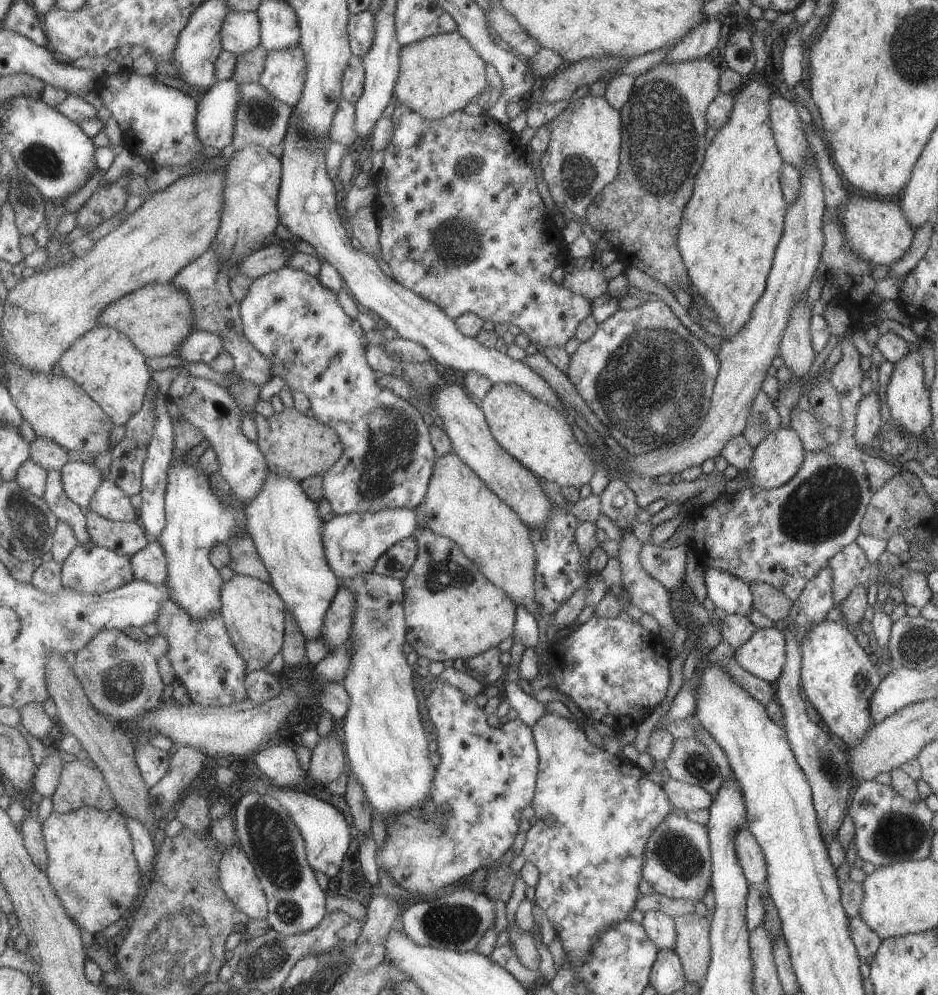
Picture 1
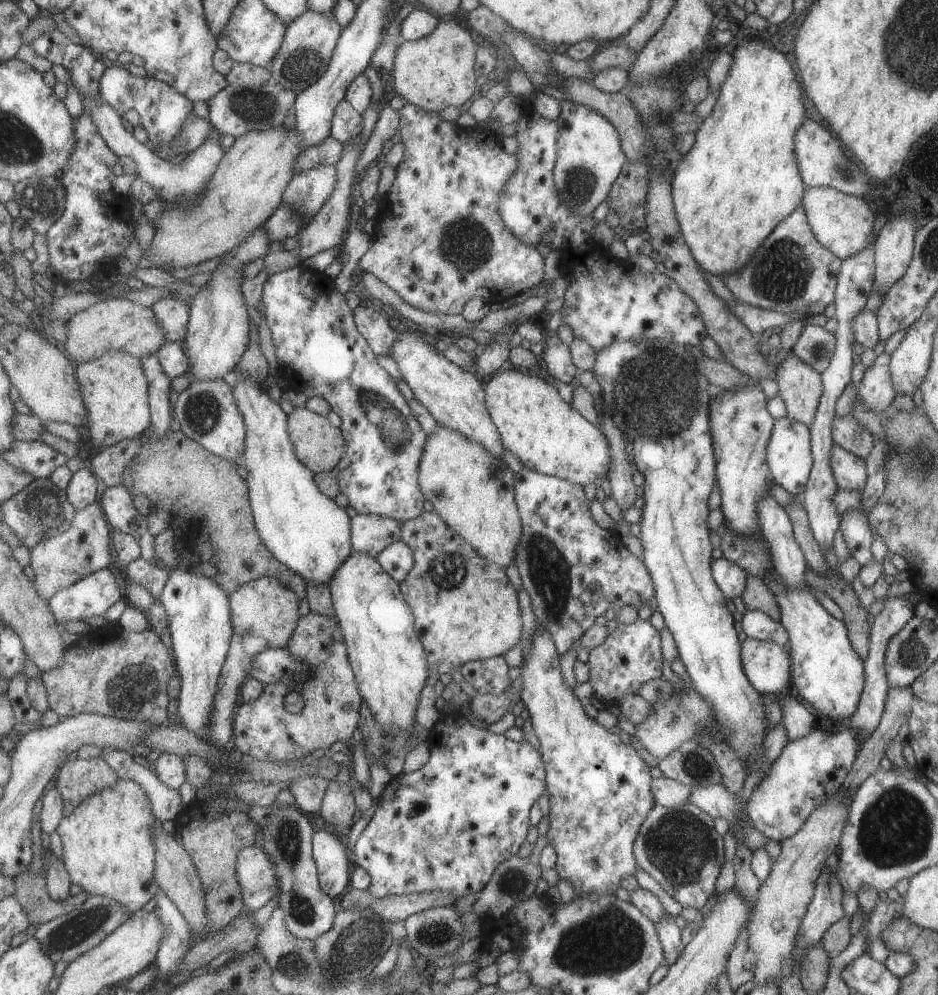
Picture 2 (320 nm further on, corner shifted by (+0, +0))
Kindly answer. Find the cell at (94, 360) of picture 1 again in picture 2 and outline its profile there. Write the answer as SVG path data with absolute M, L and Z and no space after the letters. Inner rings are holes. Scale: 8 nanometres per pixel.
M109 350L103 356L76 365L78 380L82 387L83 399L89 410L90 442L95 447L111 447L133 438L142 436L152 427L152 412L149 396L149 380L143 370L141 360L123 350Z

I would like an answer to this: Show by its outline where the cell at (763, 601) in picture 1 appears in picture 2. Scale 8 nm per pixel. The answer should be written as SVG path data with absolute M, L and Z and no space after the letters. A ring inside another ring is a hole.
M749 576L740 597L747 611L763 611L772 619L780 620L780 612L774 596L761 577Z

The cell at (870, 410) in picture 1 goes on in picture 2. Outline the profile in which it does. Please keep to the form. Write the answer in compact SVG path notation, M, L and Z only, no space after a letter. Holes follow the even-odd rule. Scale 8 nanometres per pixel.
M884 352L877 355L855 388L862 403L876 413L889 408L896 395L888 371L889 357Z

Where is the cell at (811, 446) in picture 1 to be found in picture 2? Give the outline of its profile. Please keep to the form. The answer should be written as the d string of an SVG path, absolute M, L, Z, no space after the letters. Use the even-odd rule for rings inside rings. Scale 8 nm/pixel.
M833 445L831 468L834 481L844 491L861 491L866 483L866 462L840 446Z

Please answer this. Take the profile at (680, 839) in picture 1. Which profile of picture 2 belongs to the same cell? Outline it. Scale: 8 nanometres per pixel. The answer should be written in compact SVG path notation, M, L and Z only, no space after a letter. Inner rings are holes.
M692 803L664 808L654 805L639 828L633 842L637 867L661 887L681 907L701 910L710 896L715 896L715 878L723 870L724 848L713 828L713 818Z

